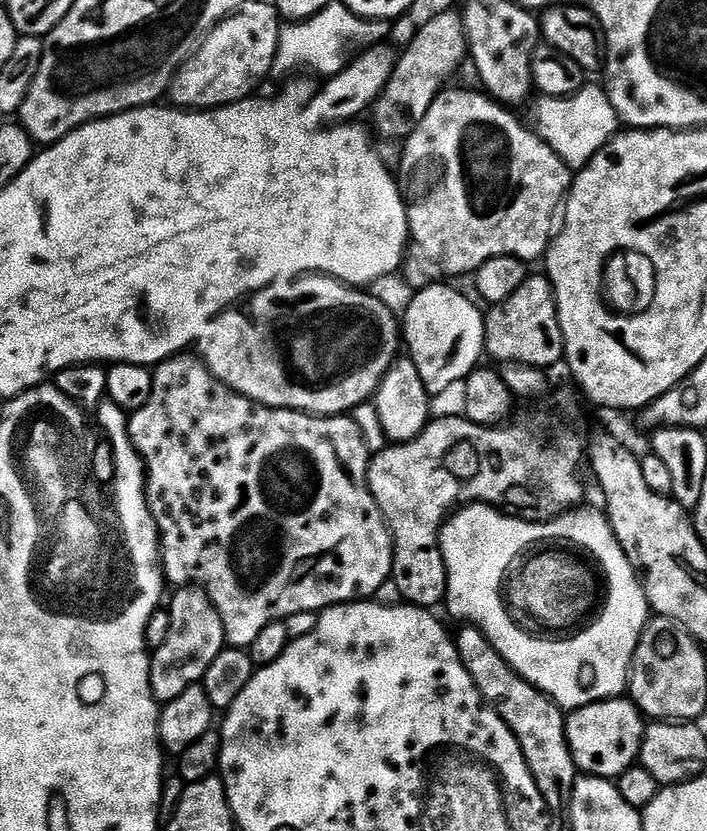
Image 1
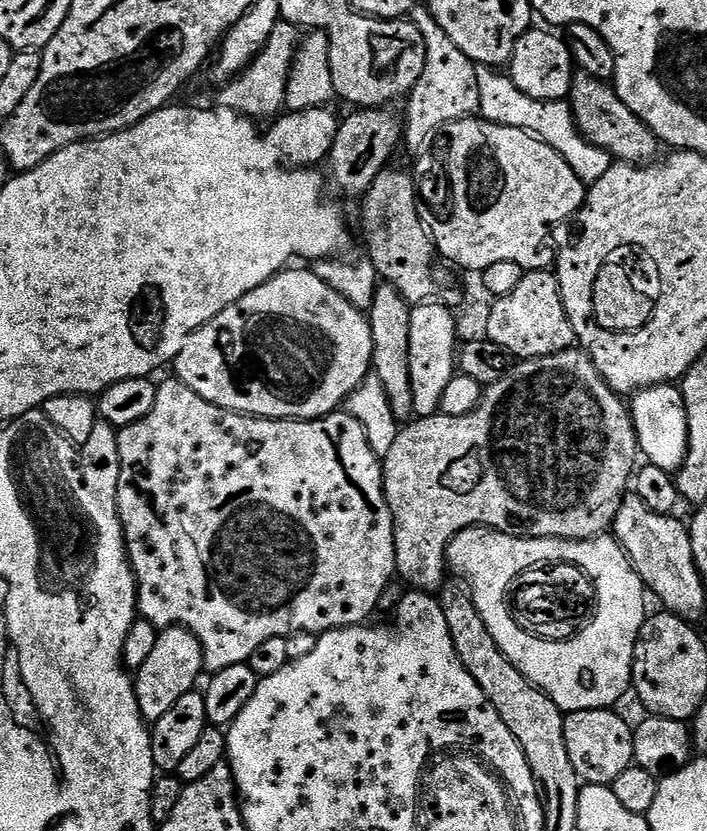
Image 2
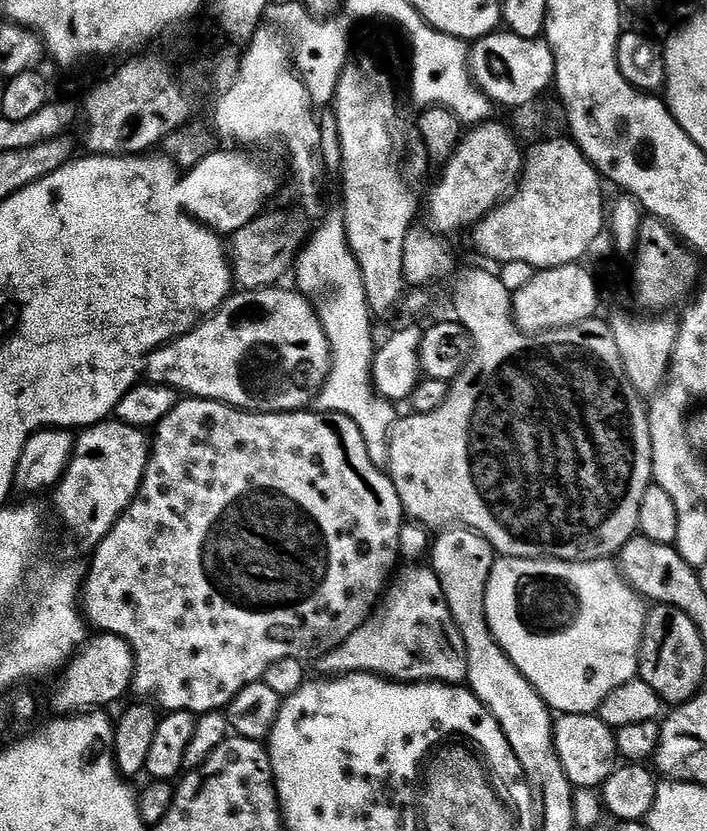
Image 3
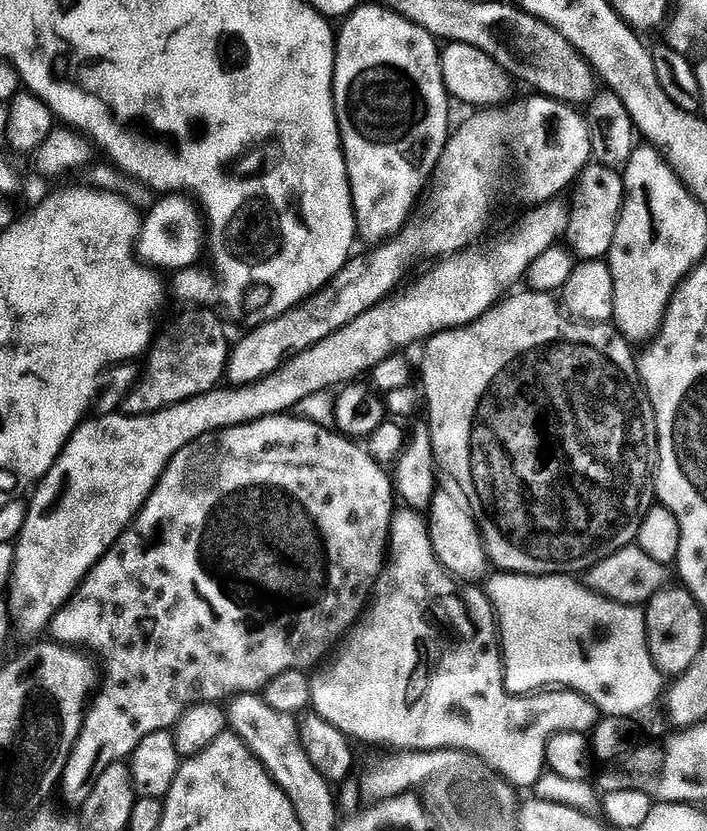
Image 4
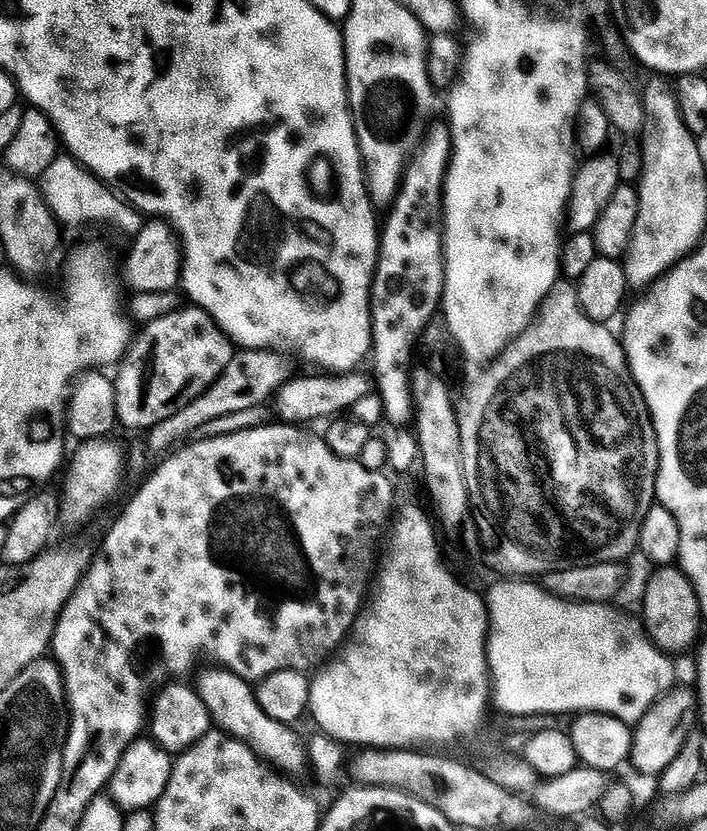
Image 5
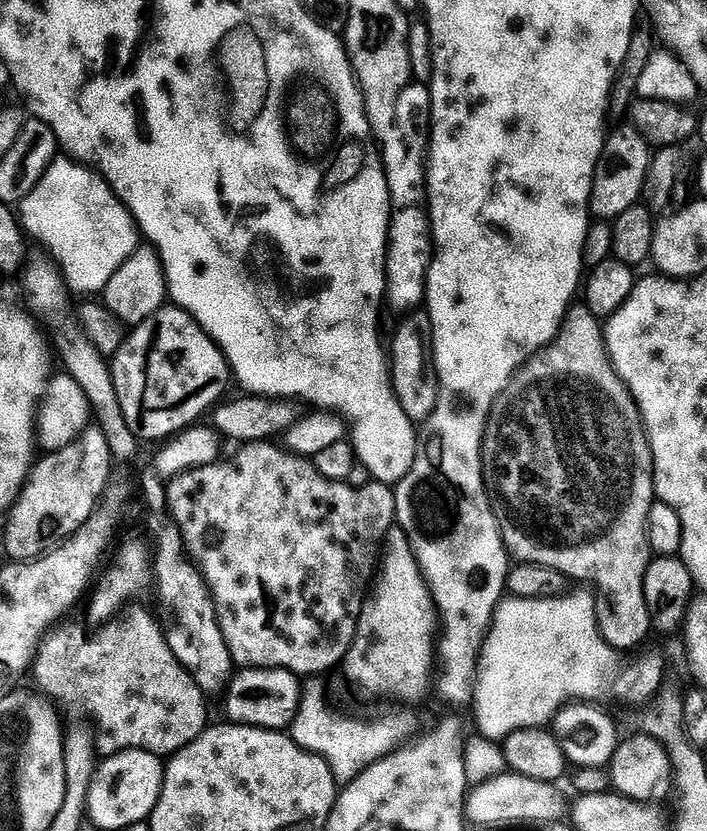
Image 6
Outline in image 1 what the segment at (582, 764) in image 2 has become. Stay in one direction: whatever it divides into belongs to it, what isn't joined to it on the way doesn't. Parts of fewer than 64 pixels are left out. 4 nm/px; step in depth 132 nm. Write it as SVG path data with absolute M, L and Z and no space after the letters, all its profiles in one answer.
M613 698L611 700L599 700L596 704L587 704L581 708L571 709L564 721L564 737L568 740L568 749L577 769L586 778L608 782L613 778L620 777L622 770L633 767L639 761L640 746L644 737L645 727L645 717L640 709L632 703L631 699Z

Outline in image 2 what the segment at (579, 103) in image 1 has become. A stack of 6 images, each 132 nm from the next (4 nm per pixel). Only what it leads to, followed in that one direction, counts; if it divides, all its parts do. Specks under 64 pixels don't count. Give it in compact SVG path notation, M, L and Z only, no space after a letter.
M486 64L476 65L476 72L481 103L479 115L483 119L528 132L537 140L546 142L554 150L558 150L562 158L566 158L566 166L570 166L570 170L574 170L574 174L578 174L578 178L586 186L598 182L598 178L602 178L602 174L610 170L614 162L613 156L606 149L594 146L581 134L568 100L530 98L530 94L522 94L522 90L514 86L511 75L504 73L503 76L500 73L503 71Z

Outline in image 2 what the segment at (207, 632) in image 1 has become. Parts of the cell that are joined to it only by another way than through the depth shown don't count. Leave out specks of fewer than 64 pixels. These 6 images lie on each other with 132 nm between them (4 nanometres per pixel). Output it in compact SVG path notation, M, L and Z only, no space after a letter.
M179 626L163 629L156 637L154 650L150 650L150 658L134 672L139 712L145 723L156 723L183 695L193 691L195 684L192 683L199 678L203 668L204 651L193 632Z

